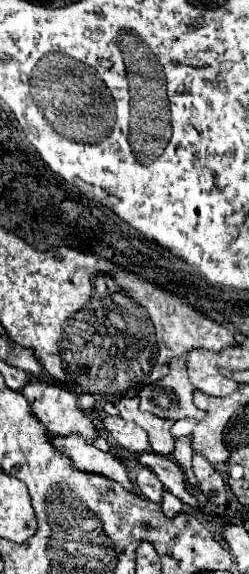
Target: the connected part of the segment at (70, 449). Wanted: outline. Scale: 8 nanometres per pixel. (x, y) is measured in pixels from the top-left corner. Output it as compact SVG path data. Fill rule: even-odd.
M82 435L56 437L54 445L60 453L68 455L74 461L74 467L90 473L100 473L112 481L118 481L126 491L134 491L134 483L130 481L124 463L112 453L98 451L92 443L86 443Z

